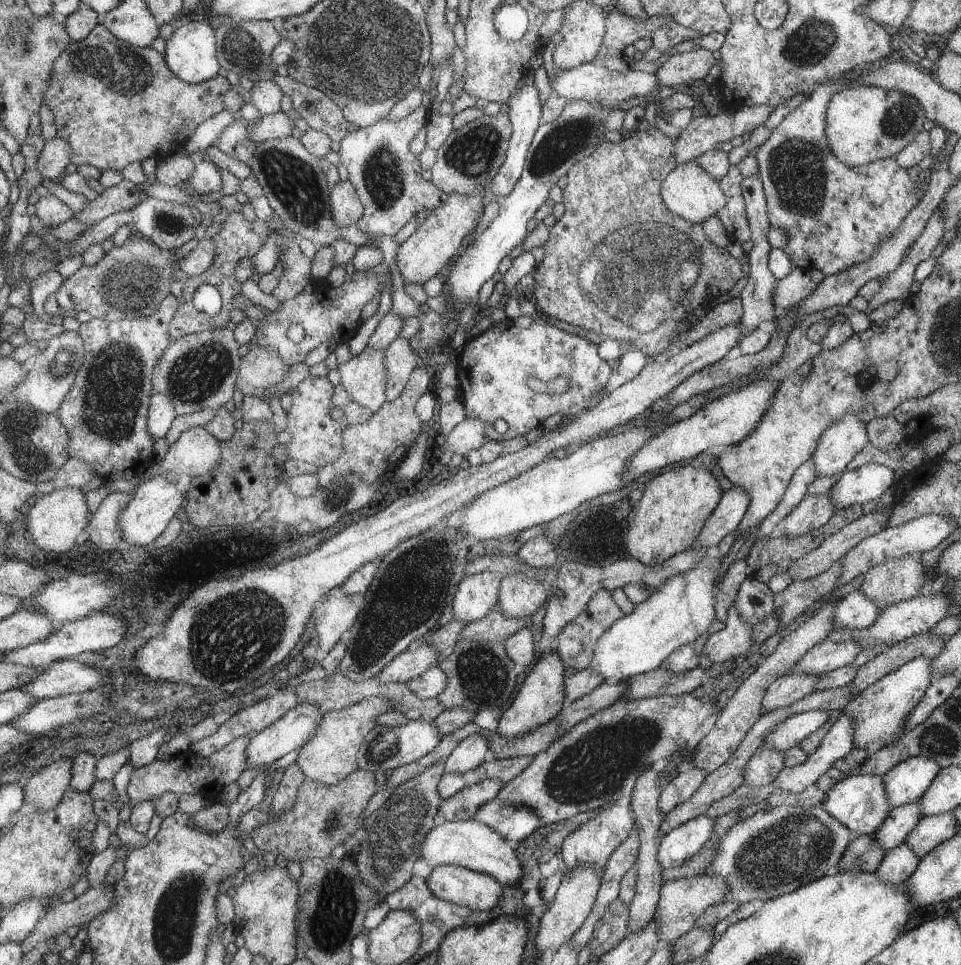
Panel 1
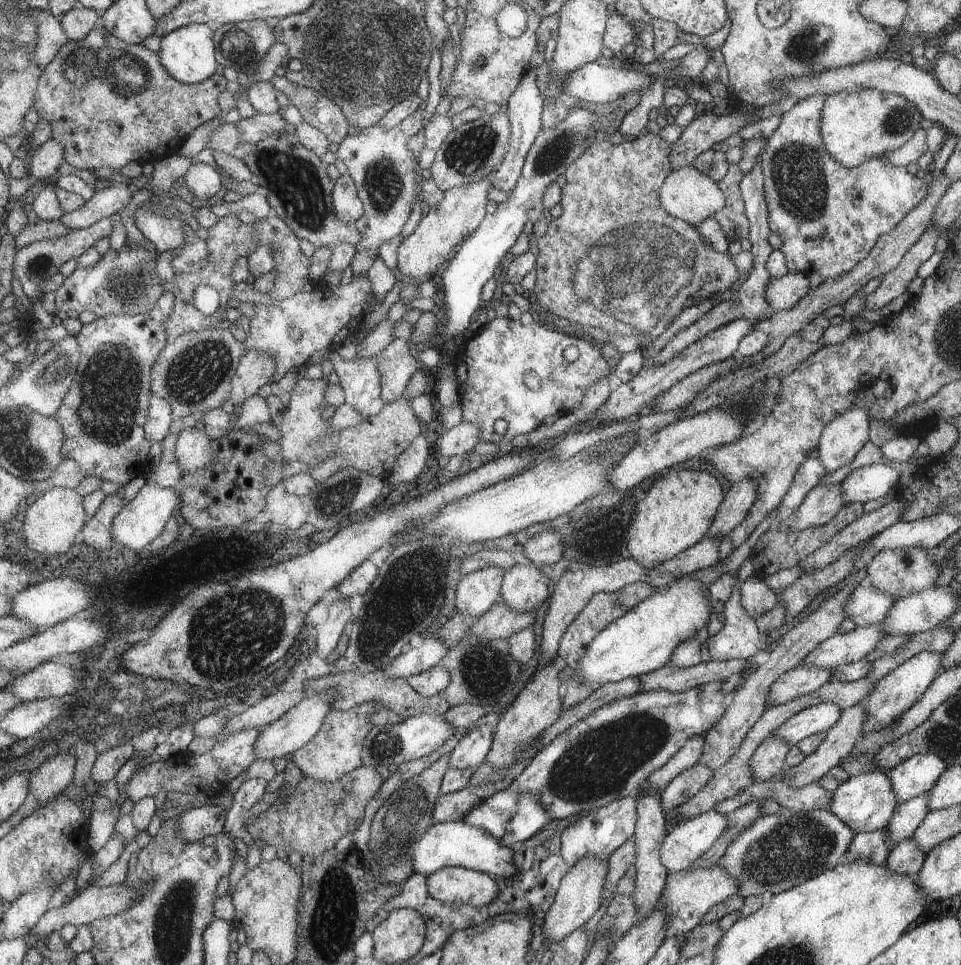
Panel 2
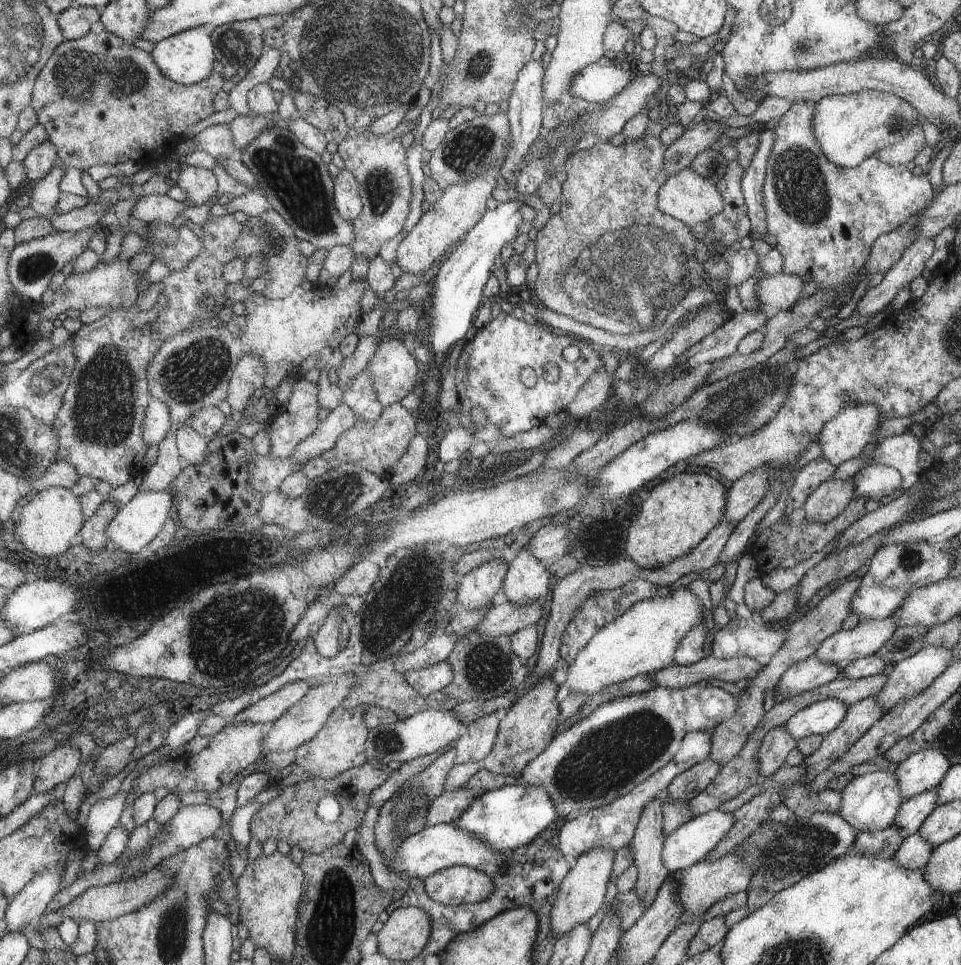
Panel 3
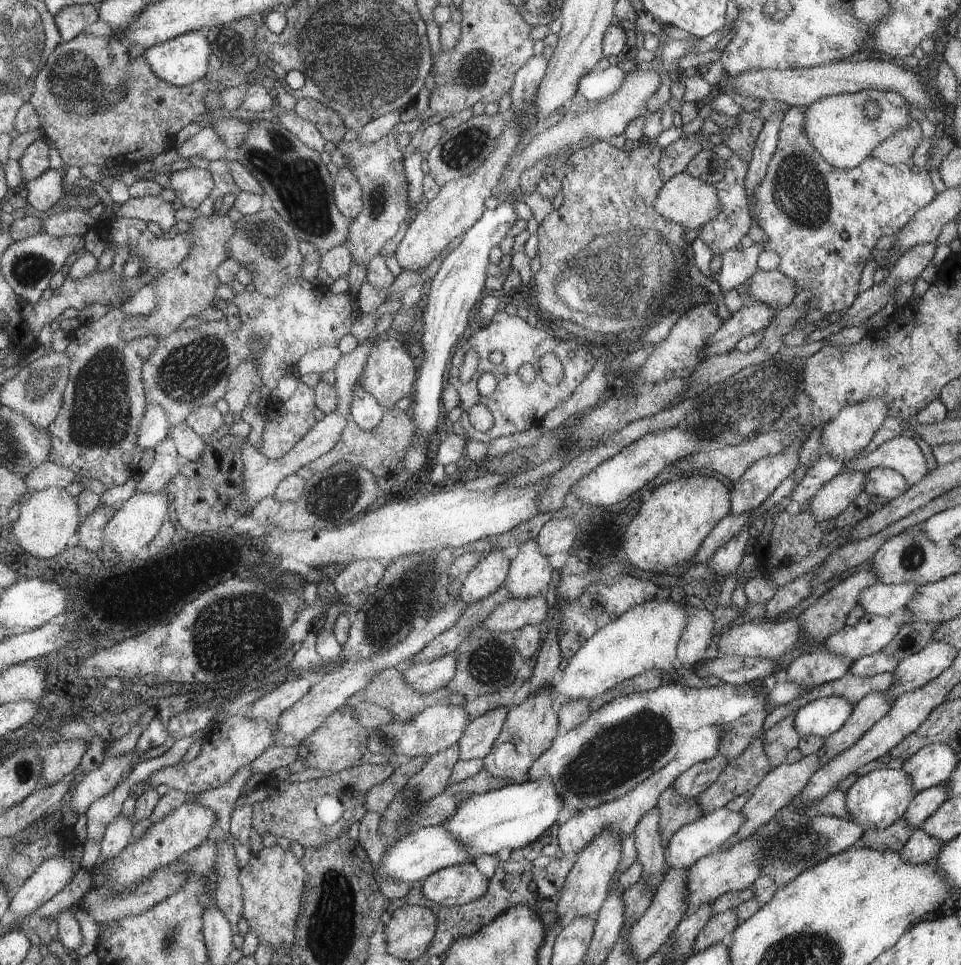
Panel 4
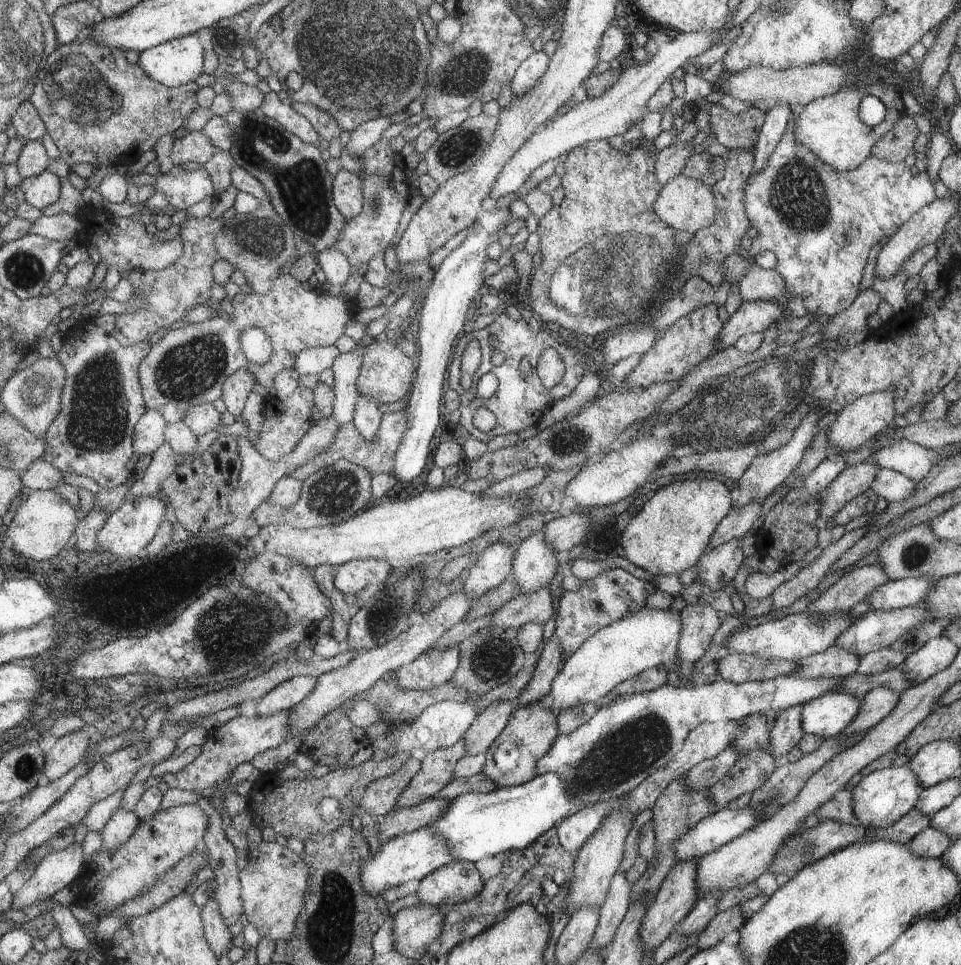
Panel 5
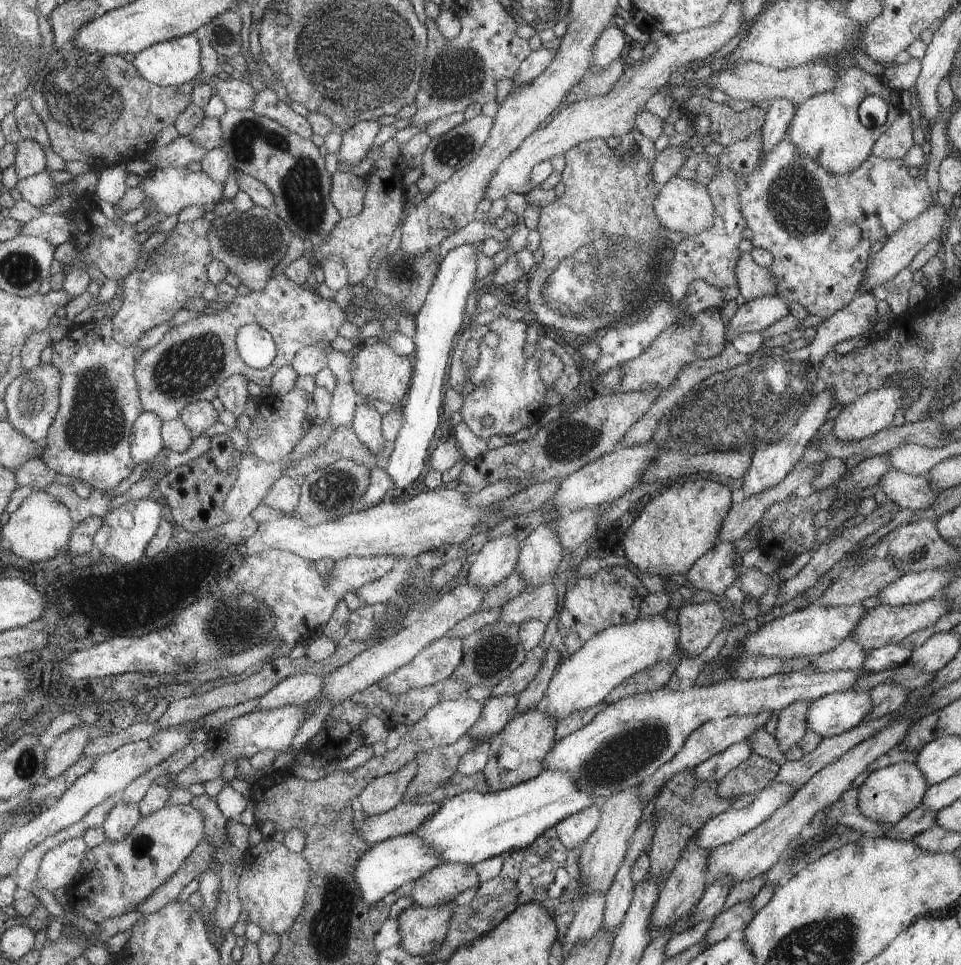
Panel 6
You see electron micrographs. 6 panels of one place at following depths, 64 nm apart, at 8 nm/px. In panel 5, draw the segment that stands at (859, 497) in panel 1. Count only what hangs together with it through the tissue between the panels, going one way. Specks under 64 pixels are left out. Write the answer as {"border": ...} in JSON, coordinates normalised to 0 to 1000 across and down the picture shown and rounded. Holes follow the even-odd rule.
{"border":[[[916,485],[909,499],[905,502],[904,510],[909,514],[918,514],[923,520],[945,518],[954,509],[954,501],[939,490],[923,485]]]}

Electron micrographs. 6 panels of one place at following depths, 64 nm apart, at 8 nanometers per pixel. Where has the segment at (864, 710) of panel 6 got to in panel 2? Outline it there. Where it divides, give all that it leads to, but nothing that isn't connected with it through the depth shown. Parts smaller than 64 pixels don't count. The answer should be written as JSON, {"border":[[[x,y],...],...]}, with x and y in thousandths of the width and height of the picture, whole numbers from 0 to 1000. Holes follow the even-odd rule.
{"border":[[[854,728],[831,737],[814,750],[807,761],[823,773],[828,772],[844,762],[860,760],[866,755],[875,745],[876,738],[870,730]]]}

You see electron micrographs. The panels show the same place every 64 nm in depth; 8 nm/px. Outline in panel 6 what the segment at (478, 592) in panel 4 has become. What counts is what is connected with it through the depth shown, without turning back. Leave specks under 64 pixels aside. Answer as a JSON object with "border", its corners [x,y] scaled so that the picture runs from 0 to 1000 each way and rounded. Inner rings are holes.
{"border":[[[535,553],[523,554],[509,561],[492,576],[486,606],[510,611],[513,607],[520,605],[538,587],[542,566],[543,562],[537,560]]]}

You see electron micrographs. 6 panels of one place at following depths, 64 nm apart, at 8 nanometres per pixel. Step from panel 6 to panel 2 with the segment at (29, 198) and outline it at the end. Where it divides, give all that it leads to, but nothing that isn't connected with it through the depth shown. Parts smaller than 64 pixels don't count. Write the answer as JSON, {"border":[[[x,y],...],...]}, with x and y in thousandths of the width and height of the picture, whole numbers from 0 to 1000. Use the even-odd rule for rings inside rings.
{"border":[[[66,168],[63,173],[60,174],[58,184],[52,184],[52,187],[48,188],[48,191],[44,193],[44,197],[40,199],[40,203],[37,203],[37,207],[35,207],[35,210],[33,211],[33,216],[42,228],[60,229],[65,227],[67,222],[69,222],[69,220],[63,216],[63,211],[58,204],[56,191],[60,183],[71,181],[73,178],[77,178],[77,174]]]}

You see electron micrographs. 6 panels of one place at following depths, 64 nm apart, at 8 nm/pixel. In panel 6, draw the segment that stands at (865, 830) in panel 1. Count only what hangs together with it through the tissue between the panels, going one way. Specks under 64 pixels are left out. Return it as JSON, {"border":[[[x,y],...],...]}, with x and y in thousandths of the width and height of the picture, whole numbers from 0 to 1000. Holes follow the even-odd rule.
{"border":[[[938,789],[906,800],[893,817],[895,841],[912,854],[932,854],[945,846],[951,837],[957,836],[967,819],[967,809],[954,792]]]}

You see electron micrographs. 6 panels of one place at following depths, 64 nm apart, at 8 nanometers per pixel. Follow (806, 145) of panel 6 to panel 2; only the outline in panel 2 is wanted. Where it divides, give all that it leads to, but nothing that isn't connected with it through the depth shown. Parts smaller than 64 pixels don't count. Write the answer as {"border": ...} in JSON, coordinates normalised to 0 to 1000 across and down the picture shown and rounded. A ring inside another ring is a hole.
{"border":[[[913,92],[867,96],[858,99],[854,141],[863,162],[887,175],[945,148],[957,133],[957,118],[954,110],[941,101]]]}

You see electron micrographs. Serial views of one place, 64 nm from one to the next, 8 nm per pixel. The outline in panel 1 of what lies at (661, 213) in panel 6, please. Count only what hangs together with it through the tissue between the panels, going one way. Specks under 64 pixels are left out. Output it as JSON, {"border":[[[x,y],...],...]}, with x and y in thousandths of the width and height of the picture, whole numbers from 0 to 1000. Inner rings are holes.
{"border":[[[723,167],[704,172],[692,185],[688,203],[697,220],[721,232],[733,231],[740,224],[746,223],[758,210],[747,187],[735,179]]]}

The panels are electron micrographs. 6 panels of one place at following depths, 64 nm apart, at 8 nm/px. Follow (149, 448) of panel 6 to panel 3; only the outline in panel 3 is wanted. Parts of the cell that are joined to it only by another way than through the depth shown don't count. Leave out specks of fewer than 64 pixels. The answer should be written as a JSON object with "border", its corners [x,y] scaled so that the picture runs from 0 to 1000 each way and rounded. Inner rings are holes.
{"border":[[[159,412],[155,421],[152,422],[151,439],[148,442],[152,460],[156,462],[168,459],[180,439],[176,421],[169,415]]]}

